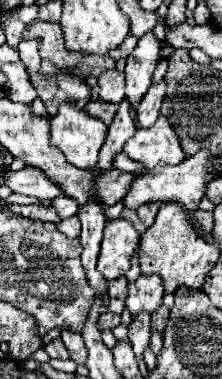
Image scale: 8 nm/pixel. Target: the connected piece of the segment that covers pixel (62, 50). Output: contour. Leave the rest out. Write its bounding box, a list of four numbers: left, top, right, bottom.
[22,21,80,69]

